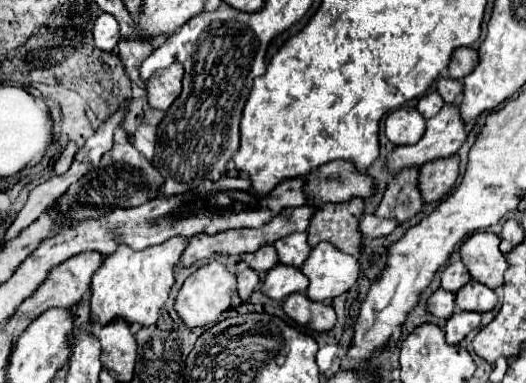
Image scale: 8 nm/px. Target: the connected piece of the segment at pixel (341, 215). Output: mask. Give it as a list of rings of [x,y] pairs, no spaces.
[[[351,198],[341,204],[327,204],[317,210],[307,228],[307,244],[317,246],[319,242],[331,242],[345,254],[357,256],[363,244],[359,234],[359,218],[363,214],[363,200]]]

